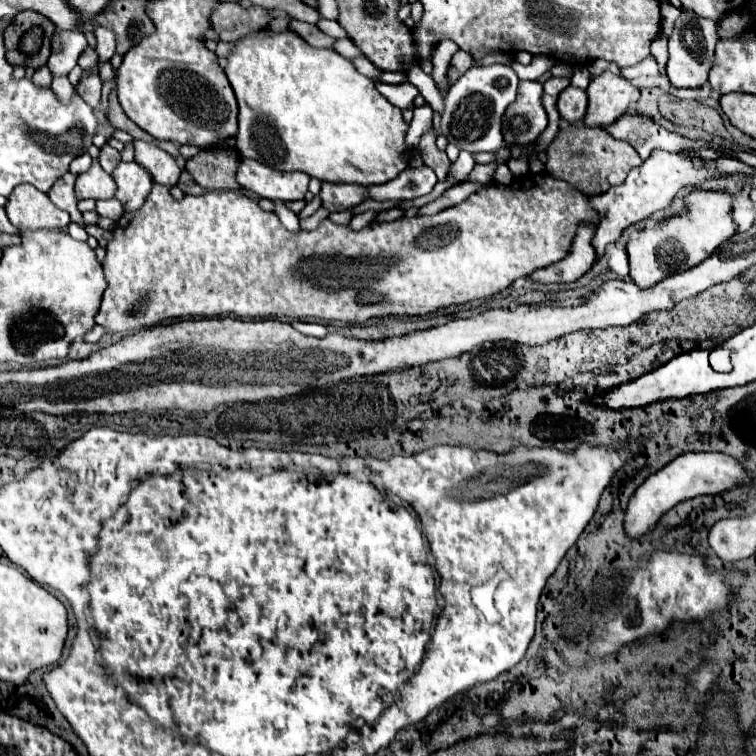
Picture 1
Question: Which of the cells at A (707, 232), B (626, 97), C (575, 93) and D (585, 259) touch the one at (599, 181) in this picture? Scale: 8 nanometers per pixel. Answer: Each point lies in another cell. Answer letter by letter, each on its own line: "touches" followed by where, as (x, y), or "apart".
A: apart
B: touches (591, 126)
C: touches (573, 122)
D: apart

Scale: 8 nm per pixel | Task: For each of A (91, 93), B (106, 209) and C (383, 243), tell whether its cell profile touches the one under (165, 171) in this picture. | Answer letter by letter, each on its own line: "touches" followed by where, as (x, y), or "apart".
A: apart
B: apart
C: touches (161, 183)

